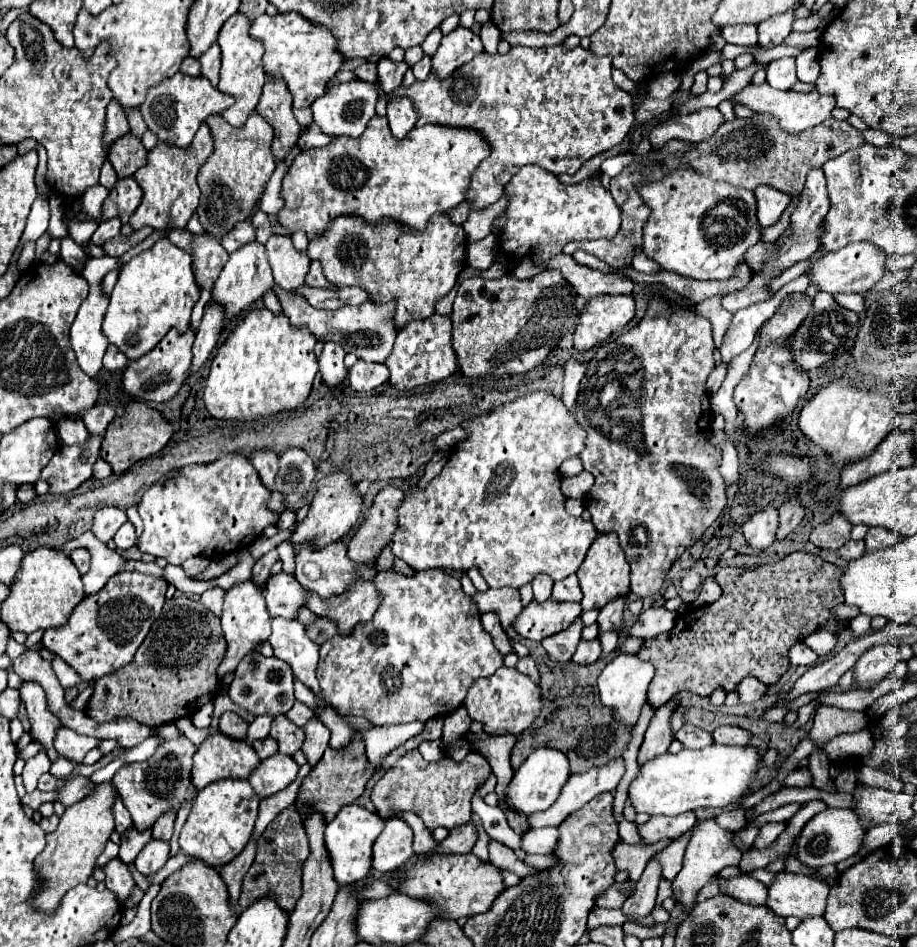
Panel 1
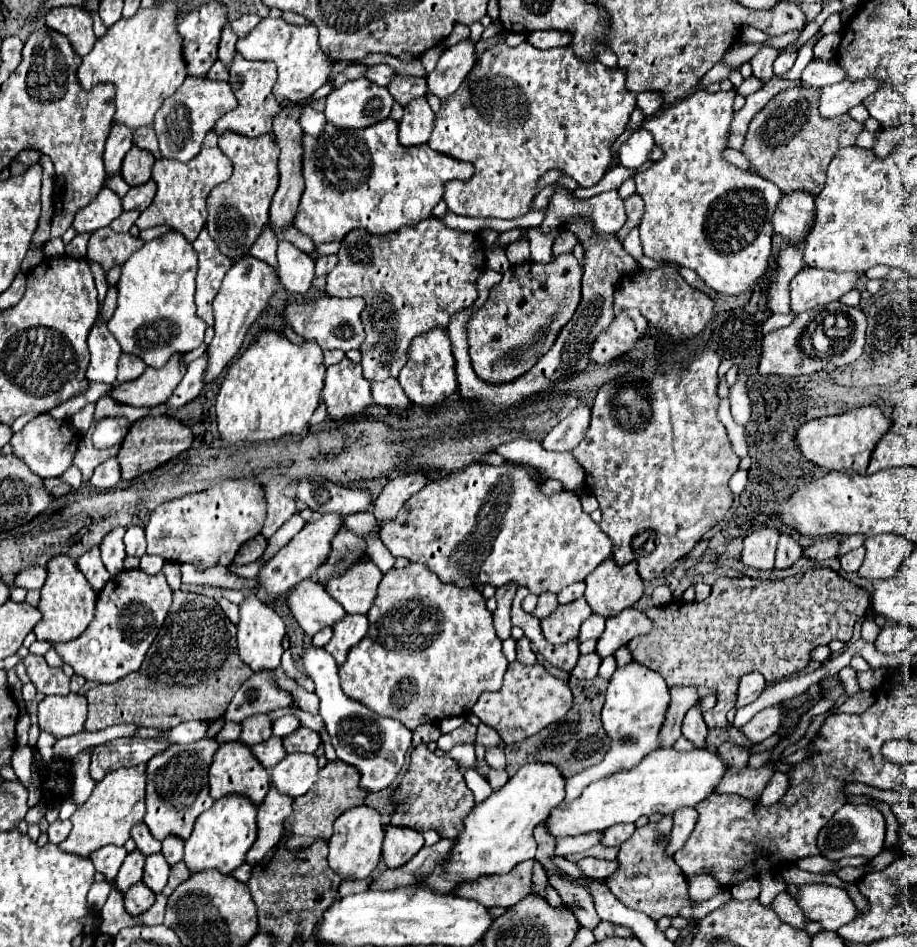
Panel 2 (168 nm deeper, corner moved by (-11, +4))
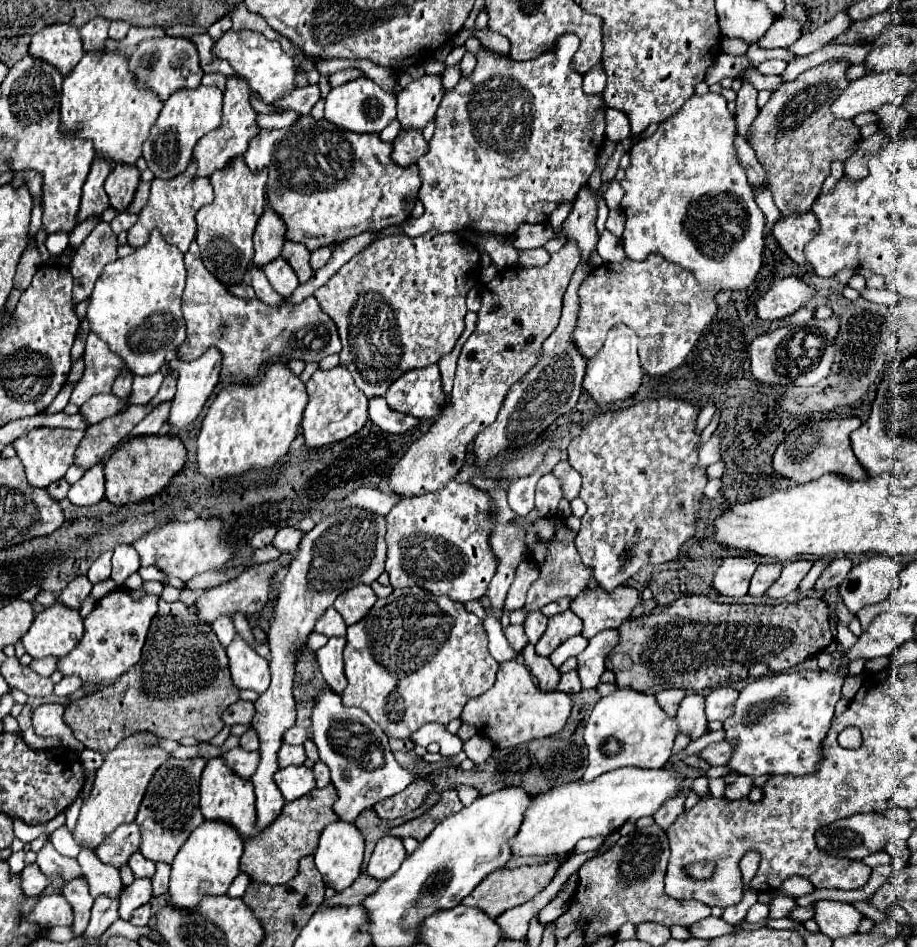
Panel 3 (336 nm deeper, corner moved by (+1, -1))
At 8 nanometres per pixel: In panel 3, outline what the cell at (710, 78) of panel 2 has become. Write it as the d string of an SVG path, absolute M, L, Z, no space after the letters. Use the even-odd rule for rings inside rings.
M720 54L720 56L714 60L714 64L708 68L708 72L706 72L706 84L716 84L716 82L720 82L720 80L726 78L726 76L736 78L738 70L742 70L742 68L750 68L746 56Z

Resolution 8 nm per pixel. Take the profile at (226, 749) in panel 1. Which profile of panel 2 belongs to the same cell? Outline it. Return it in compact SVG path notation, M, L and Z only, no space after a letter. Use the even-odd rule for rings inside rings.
M228 741L228 743L222 743L214 753L214 761L208 773L208 783L210 783L212 799L220 799L228 793L240 793L250 797L256 805L260 805L266 793L270 791L270 771L266 771L266 767L254 757L248 745L240 741Z

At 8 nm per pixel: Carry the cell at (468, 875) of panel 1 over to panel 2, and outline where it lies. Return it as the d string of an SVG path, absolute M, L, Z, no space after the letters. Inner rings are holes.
M524 861L516 865L510 873L494 875L494 877L480 877L478 881L460 885L454 889L458 897L474 899L486 907L512 907L520 899L524 899L532 885L532 861Z

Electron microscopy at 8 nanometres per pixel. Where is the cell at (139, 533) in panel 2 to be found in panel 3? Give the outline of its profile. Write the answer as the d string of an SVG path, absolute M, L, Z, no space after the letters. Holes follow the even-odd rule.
M122 544L114 550L114 556L112 556L112 580L114 582L124 584L128 576L138 572L138 568L140 568L140 558L132 546Z

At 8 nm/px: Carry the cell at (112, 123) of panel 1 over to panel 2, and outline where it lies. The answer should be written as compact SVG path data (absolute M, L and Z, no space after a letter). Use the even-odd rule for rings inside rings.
M112 125L106 151L104 151L104 165L108 173L118 173L124 155L132 147L132 129L126 129L126 125Z

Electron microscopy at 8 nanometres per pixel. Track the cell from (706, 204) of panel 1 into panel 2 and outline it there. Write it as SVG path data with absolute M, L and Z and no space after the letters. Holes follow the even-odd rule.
M732 89L718 93L698 91L692 97L684 99L680 105L670 107L664 115L646 121L644 129L648 129L654 135L656 145L664 149L664 157L650 169L638 171L634 175L636 193L644 199L646 209L640 223L640 241L644 247L644 255L656 261L688 267L696 271L696 275L708 287L728 295L746 291L766 271L772 249L772 215L778 199L782 197L780 189L772 181L742 171L722 159L728 125L732 121L734 97L736 93Z

